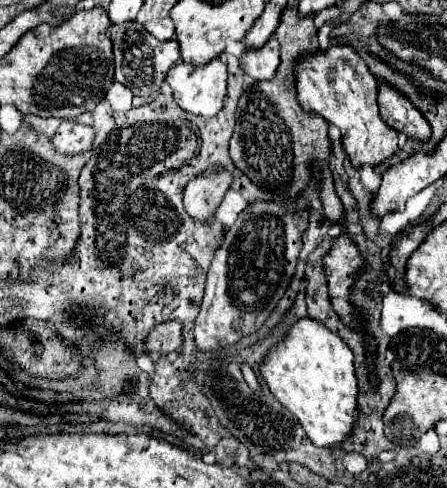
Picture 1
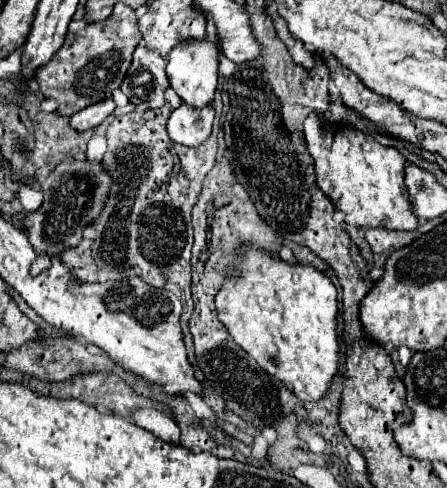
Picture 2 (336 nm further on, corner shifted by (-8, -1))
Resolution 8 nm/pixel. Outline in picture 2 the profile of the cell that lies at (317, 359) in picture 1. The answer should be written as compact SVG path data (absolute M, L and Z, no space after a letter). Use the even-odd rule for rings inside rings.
M242 242L236 248L236 272L216 294L218 320L270 376L292 384L300 400L320 400L338 370L336 288L314 266L284 262L272 252Z

